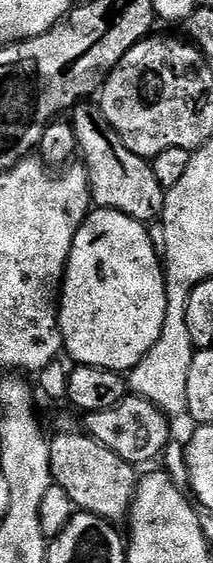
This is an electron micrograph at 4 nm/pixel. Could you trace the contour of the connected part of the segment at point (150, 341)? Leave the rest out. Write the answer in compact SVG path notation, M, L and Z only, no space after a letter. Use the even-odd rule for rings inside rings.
M102 208L92 209L86 220L81 224L77 236L73 240L73 248L69 252L67 261L67 272L63 275L63 289L59 300L59 327L63 333L63 348L69 355L71 362L81 366L96 366L97 368L109 368L120 372L135 370L141 364L141 360L157 344L161 336L161 328L165 324L165 308L167 307L167 279L165 277L165 267L161 261L160 251L157 249L157 242L151 239L151 234L144 223L135 218L130 218L127 214L122 214L116 210L105 210Z

